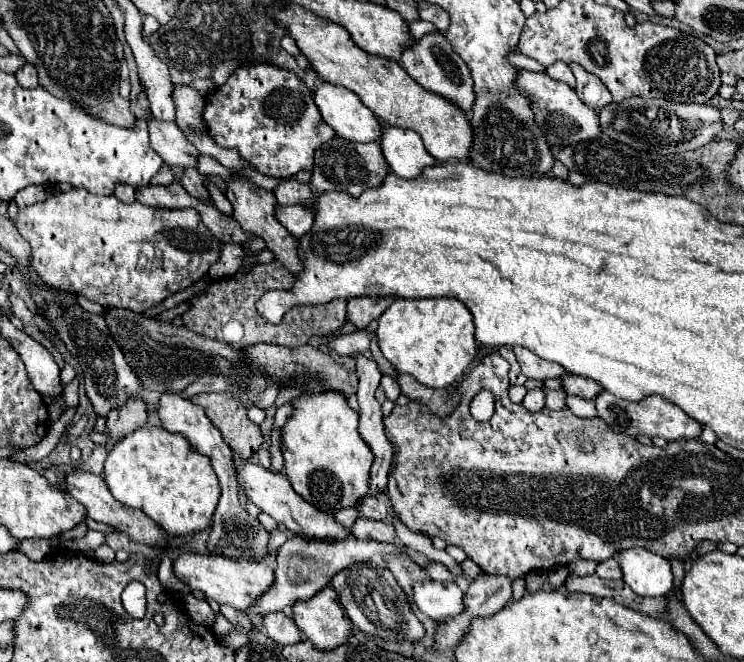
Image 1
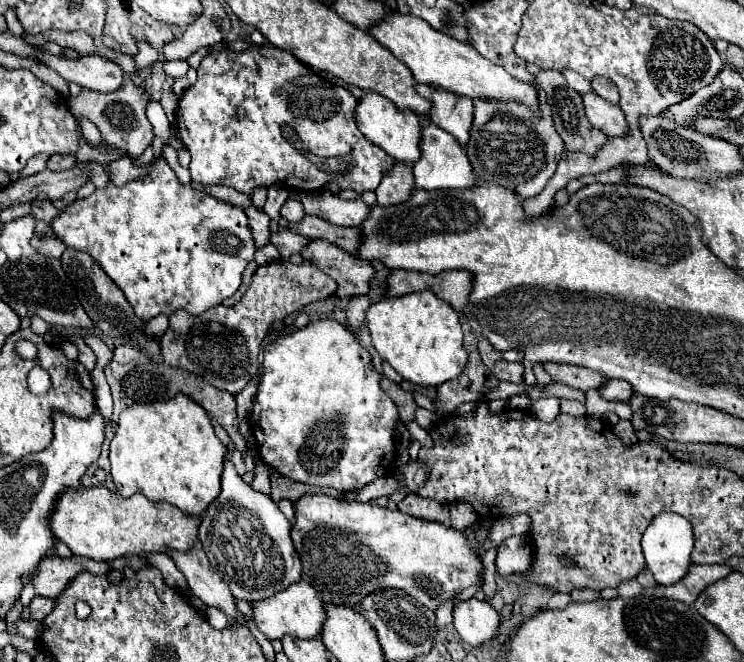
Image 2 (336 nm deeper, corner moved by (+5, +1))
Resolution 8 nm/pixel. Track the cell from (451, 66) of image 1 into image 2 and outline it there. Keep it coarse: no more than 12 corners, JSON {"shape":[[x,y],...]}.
{"shape":[[427,84],[415,90],[433,104],[439,128],[465,148],[473,102]]}

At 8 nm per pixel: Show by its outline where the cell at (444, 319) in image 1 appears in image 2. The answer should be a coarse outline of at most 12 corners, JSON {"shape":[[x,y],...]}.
{"shape":[[433,292],[367,308],[373,346],[437,388],[467,362],[459,316]]}

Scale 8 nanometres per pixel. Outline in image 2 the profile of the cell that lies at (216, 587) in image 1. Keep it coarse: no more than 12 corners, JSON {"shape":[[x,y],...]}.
{"shape":[[307,582],[253,602],[269,638],[321,636],[325,606]]}

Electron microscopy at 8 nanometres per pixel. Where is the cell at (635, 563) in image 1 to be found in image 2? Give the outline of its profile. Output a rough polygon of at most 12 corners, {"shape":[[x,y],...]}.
{"shape":[[673,512],[643,534],[647,570],[663,586],[689,572],[693,528]]}

